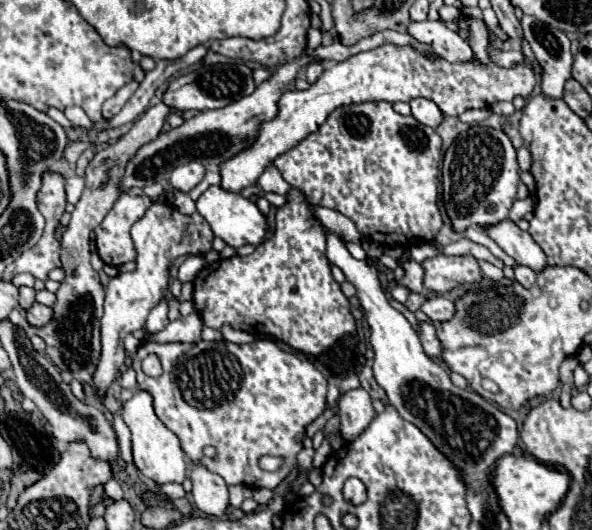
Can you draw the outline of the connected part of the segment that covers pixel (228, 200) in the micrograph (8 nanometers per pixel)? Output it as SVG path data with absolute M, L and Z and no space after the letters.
M212 185L200 195L200 199L196 201L196 207L198 207L198 213L210 223L214 235L224 239L230 247L242 247L246 243L258 247L260 243L266 241L266 233L270 229L266 215L260 213L260 209L242 195L228 193L224 189L220 189L218 185Z

